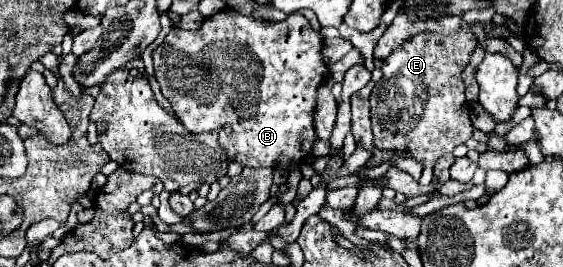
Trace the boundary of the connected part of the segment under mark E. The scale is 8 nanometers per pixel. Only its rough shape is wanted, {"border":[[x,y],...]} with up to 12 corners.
{"border":[[423,31],[381,61],[375,147],[423,165],[473,133],[473,45]]}

